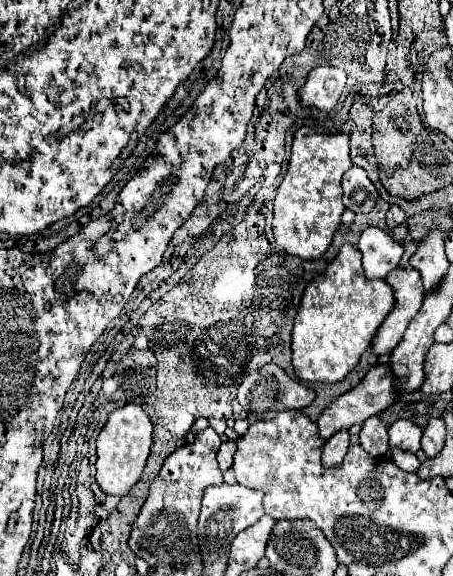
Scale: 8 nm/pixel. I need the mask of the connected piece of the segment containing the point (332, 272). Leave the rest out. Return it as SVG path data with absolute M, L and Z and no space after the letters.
M344 245L336 255L336 259L326 267L326 271L320 277L316 277L304 291L302 305L298 309L292 329L292 353L294 353L292 365L296 375L308 383L342 381L358 365L362 353L372 347L372 339L376 337L380 325L390 315L394 305L396 305L396 297L390 285L386 281L368 281L364 277L360 251L354 245Z

